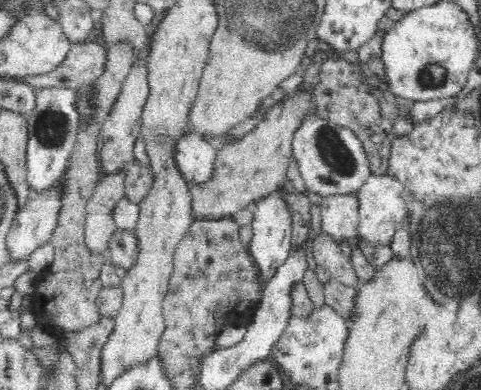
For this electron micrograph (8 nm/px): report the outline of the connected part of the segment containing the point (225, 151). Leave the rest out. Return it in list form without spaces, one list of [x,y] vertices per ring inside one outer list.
[[[304,78],[294,91],[286,93],[270,106],[259,121],[239,138],[216,146],[212,179],[200,186],[189,185],[198,219],[222,220],[243,208],[251,208],[258,201],[270,197],[282,185],[288,184],[286,171],[292,159],[294,135],[310,115],[317,113],[316,87],[316,82],[308,84]]]

